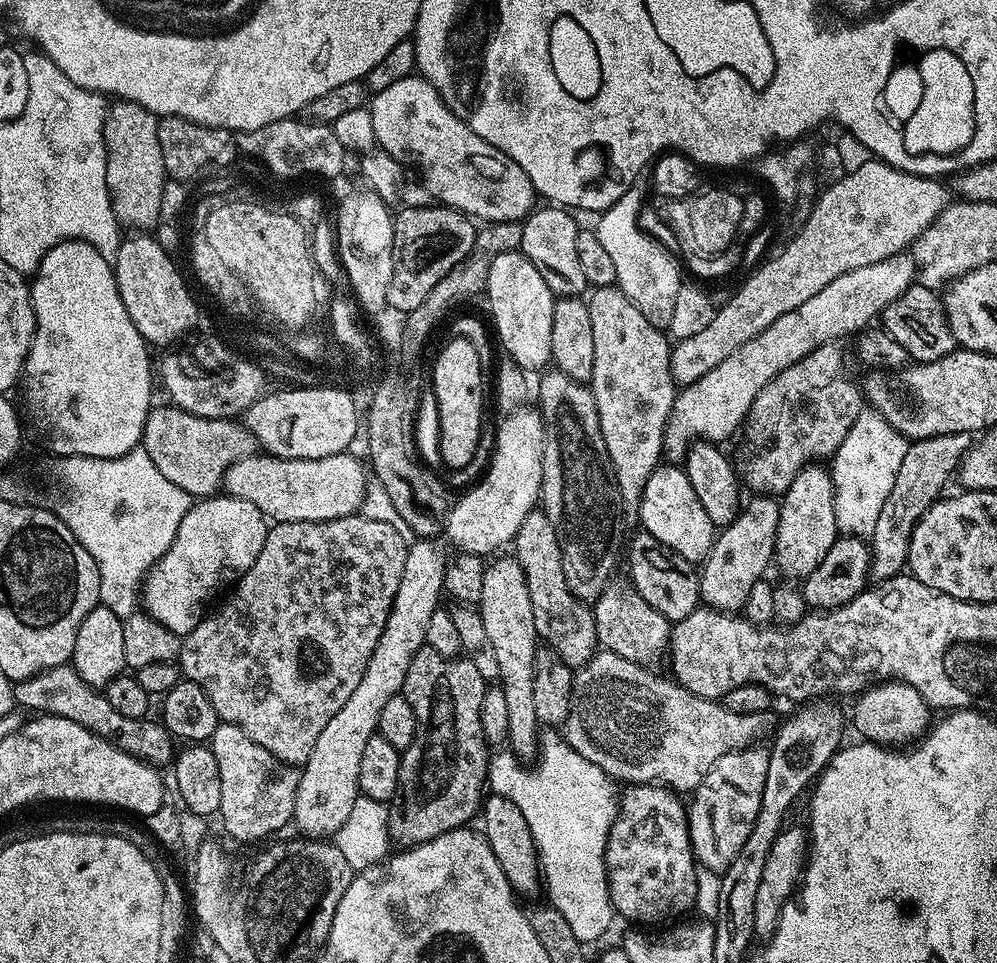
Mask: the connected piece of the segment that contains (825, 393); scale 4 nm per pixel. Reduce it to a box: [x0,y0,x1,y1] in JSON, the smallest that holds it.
[742,340,862,493]

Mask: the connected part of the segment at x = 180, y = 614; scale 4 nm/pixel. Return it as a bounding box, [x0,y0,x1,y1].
[142,494,270,637]

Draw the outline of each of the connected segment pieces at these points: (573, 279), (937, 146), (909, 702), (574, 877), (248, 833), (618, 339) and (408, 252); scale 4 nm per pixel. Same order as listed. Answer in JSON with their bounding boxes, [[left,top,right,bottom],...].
[[519,206,589,297],[906,48,974,150],[850,680,934,750],[487,730,618,942],[210,724,300,841],[586,286,678,517],[387,206,477,314]]

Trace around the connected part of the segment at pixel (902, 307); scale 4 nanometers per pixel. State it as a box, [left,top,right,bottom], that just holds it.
[882,282,958,364]

